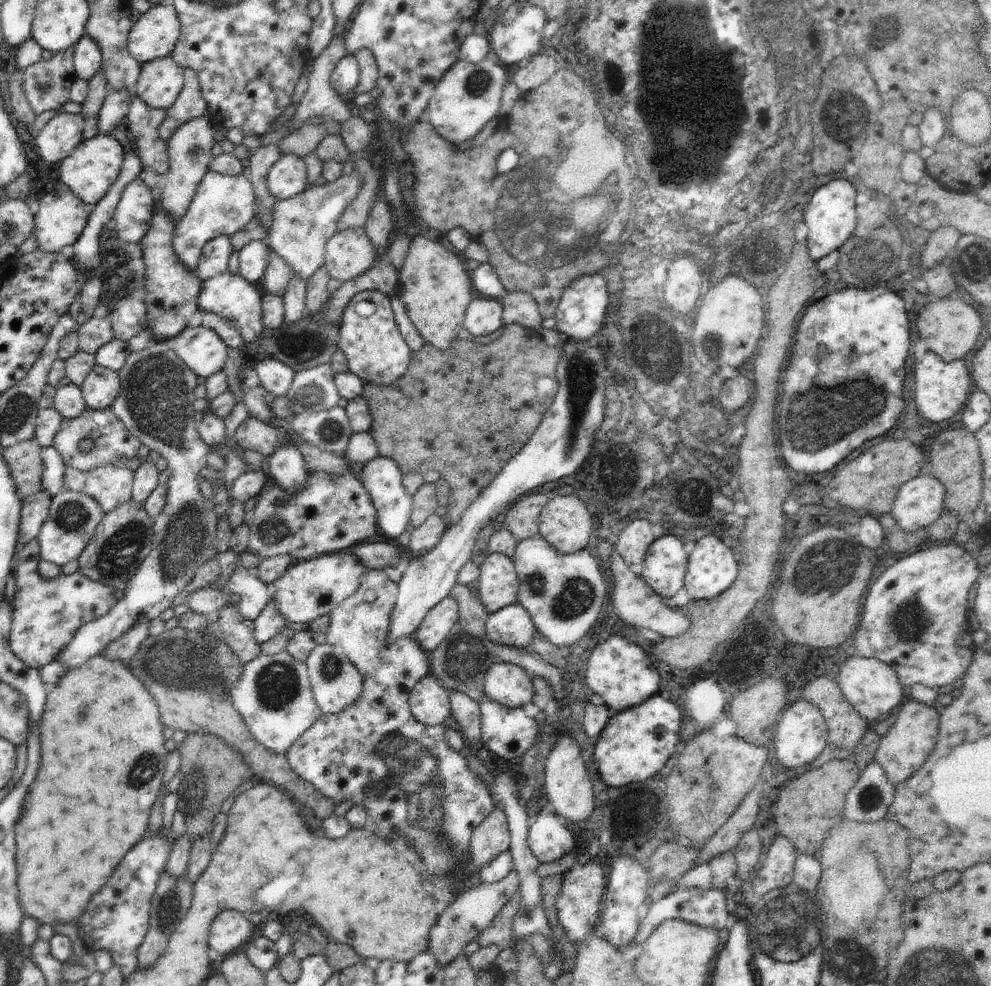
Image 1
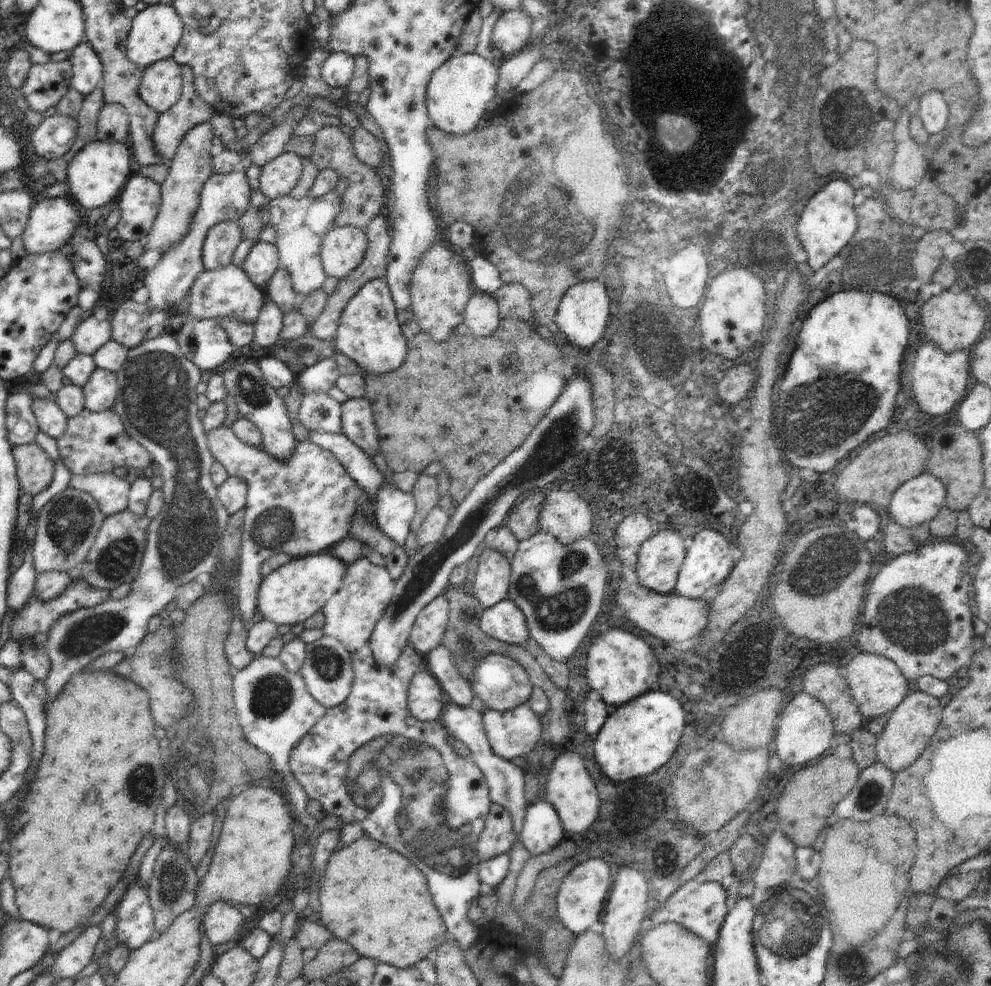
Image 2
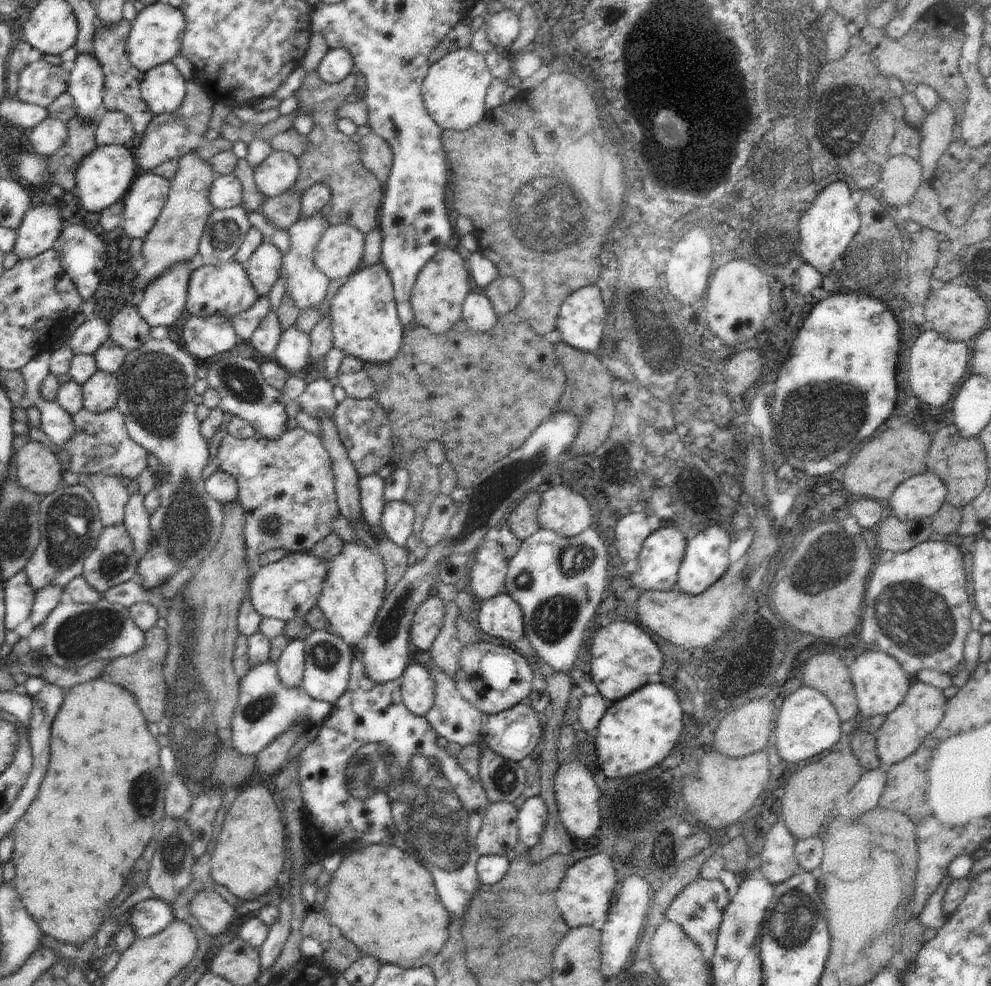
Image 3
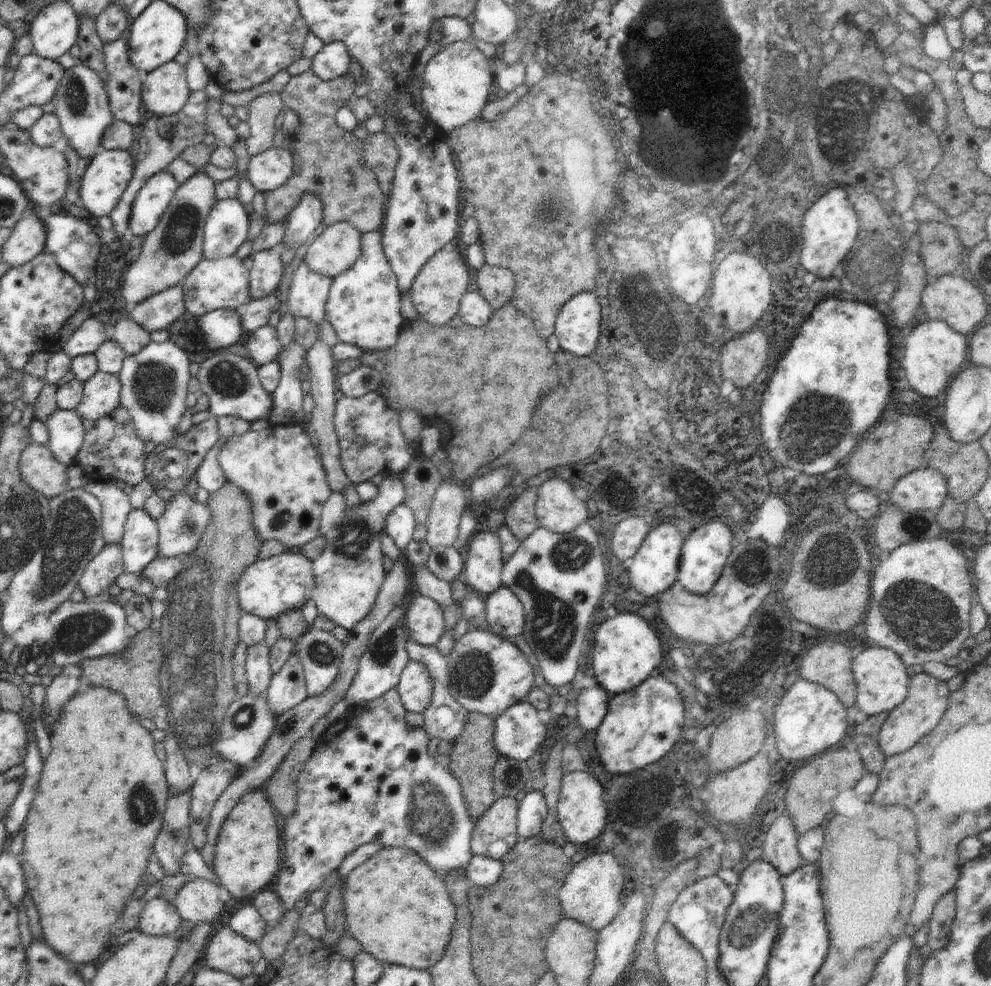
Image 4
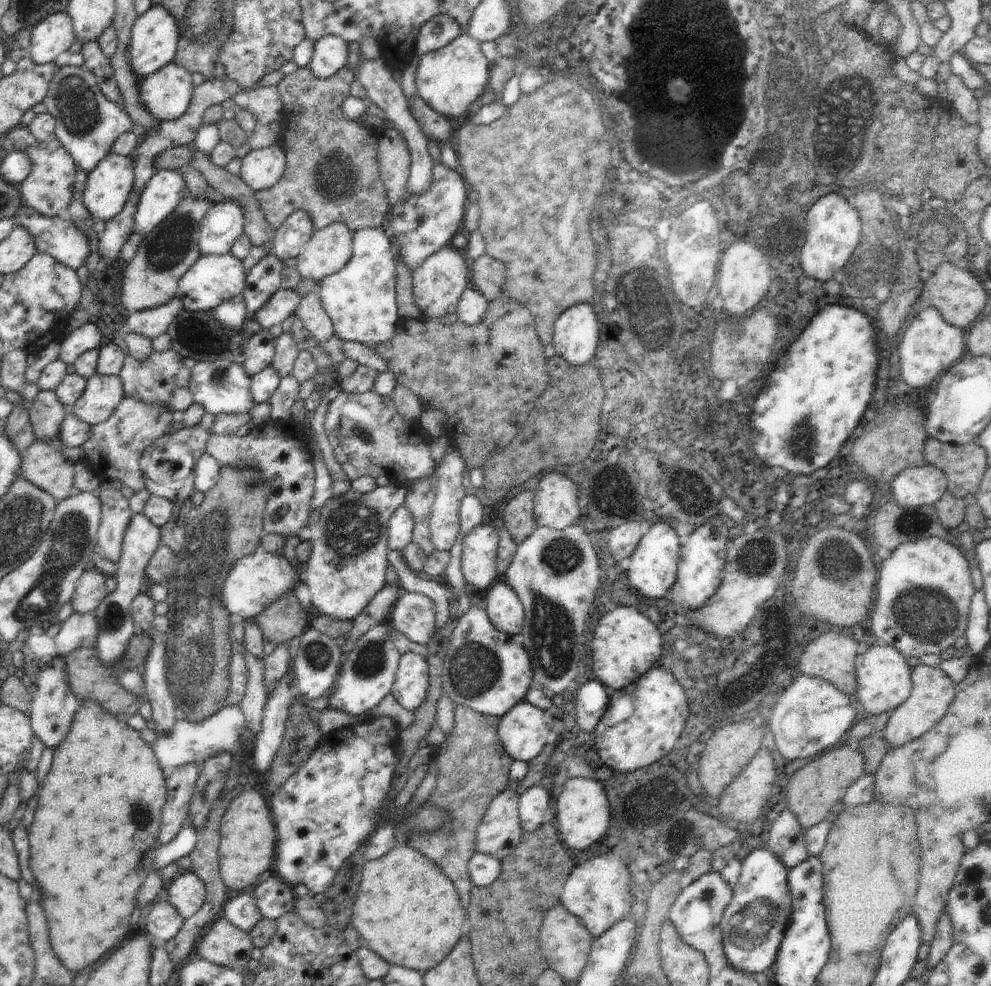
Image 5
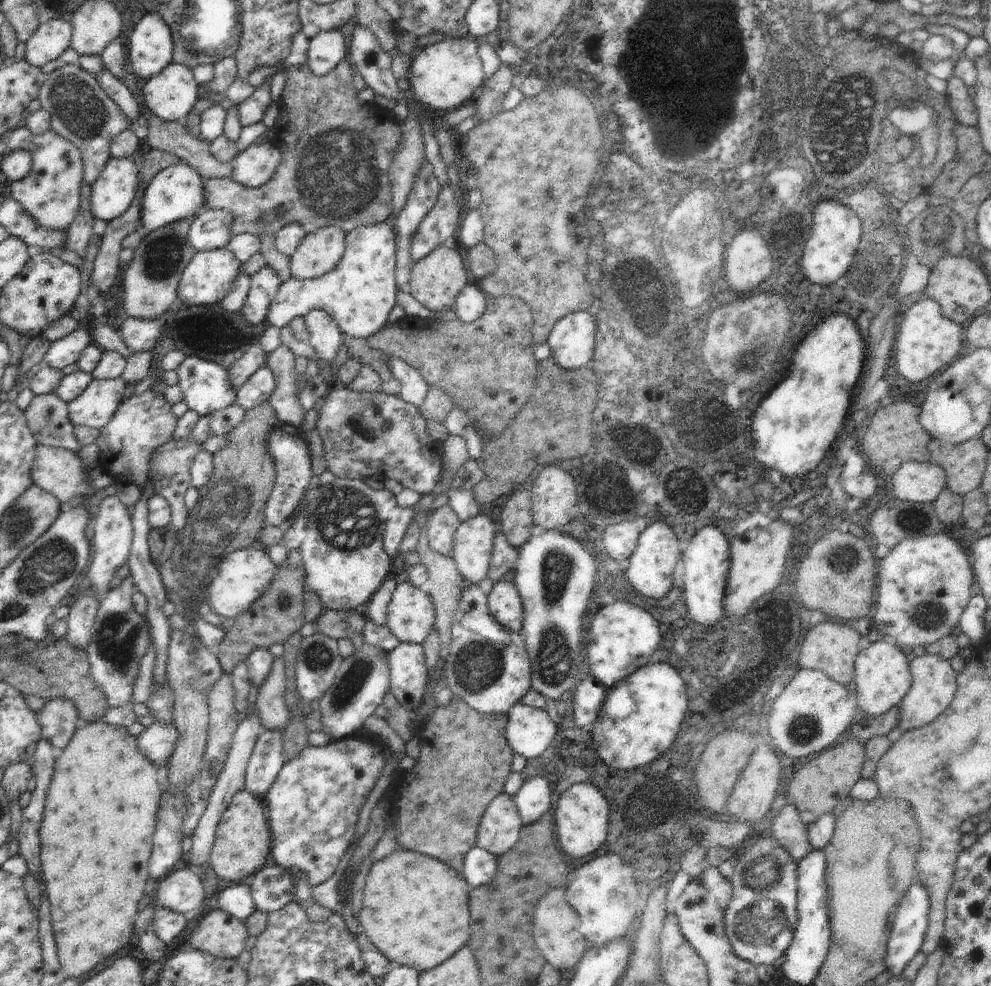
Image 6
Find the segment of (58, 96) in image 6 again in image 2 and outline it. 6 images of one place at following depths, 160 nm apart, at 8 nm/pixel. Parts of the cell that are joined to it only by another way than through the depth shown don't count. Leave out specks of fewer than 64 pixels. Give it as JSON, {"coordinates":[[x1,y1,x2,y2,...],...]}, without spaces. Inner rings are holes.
{"coordinates":[[86,40,82,41,71,52,73,75,71,78,71,88,75,88,84,96,94,92,100,86,103,75,103,64,98,53]]}

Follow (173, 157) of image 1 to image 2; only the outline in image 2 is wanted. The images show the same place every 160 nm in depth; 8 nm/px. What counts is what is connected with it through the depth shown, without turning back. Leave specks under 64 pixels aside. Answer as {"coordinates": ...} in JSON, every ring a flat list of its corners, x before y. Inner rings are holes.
{"coordinates":[[209,121,197,124,182,138,174,156,171,158,166,180,161,184,161,205,155,221,147,234,149,238,147,249,158,248,162,252,178,244,187,234,190,223,198,205,203,184,213,175,211,167,213,145,215,136]]}

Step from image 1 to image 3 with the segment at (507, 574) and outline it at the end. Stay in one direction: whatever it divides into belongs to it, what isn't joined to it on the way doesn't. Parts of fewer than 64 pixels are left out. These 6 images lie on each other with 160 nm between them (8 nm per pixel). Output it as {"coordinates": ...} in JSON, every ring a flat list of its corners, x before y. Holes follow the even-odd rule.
{"coordinates":[[484,541,470,561,468,591,479,602,484,602,504,592,508,562,502,546,497,541]]}

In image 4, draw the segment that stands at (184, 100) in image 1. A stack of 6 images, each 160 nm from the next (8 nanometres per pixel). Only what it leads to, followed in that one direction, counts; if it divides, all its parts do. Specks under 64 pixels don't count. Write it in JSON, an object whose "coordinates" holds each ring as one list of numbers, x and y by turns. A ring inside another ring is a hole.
{"coordinates":[[206,90,194,91,190,93,186,104,173,115,152,115,142,130,141,138,138,142,138,154,136,154,135,169,126,190,122,193,120,202,110,212,109,217,113,222,110,237,122,237,124,231,129,226,129,216,131,206,140,192,141,186,157,172,164,171,176,157,180,157,186,148,203,142,206,133,205,116,208,108,208,97]]}

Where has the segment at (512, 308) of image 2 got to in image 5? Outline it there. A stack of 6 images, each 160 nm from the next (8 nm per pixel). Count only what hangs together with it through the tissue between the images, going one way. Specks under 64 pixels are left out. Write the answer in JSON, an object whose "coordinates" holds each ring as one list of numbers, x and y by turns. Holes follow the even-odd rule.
{"coordinates":[[484,253,474,261,470,281,472,287,480,291,488,302,492,302,501,296,505,286,506,266]]}

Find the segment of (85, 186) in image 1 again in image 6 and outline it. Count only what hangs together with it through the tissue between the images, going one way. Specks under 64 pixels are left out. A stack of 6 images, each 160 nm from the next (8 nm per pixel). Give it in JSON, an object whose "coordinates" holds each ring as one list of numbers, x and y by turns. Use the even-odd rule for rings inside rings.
{"coordinates":[[109,157,91,186,90,210,95,218,109,223,128,210,140,186,139,169,135,158]]}

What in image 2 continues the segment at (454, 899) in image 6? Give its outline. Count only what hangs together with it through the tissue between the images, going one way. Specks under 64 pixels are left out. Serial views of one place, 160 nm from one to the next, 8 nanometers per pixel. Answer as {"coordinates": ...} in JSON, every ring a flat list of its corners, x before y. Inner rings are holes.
{"coordinates":[[366,833,330,855,319,886,318,902,320,920,334,937,349,942,361,957,370,957,398,968,418,964,427,958,430,950,442,945,449,937,438,909,434,908,426,875,403,854,372,840]]}

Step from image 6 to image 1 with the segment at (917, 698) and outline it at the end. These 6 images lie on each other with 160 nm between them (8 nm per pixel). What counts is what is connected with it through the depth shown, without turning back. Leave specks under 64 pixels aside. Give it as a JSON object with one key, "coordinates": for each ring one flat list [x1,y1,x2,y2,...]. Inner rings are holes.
{"coordinates":[[916,701,900,705,898,716,896,724,881,737,873,758,884,768,887,779,895,788,909,776,912,776,926,762,935,747,940,722,939,714,934,708]]}

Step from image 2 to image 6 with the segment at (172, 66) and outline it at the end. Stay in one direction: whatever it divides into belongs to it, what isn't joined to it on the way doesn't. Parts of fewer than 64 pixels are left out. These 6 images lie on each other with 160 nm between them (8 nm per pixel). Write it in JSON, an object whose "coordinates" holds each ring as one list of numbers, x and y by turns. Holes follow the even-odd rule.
{"coordinates":[[172,62,142,88,144,104,162,120,183,122,198,100,199,85,191,68]]}

